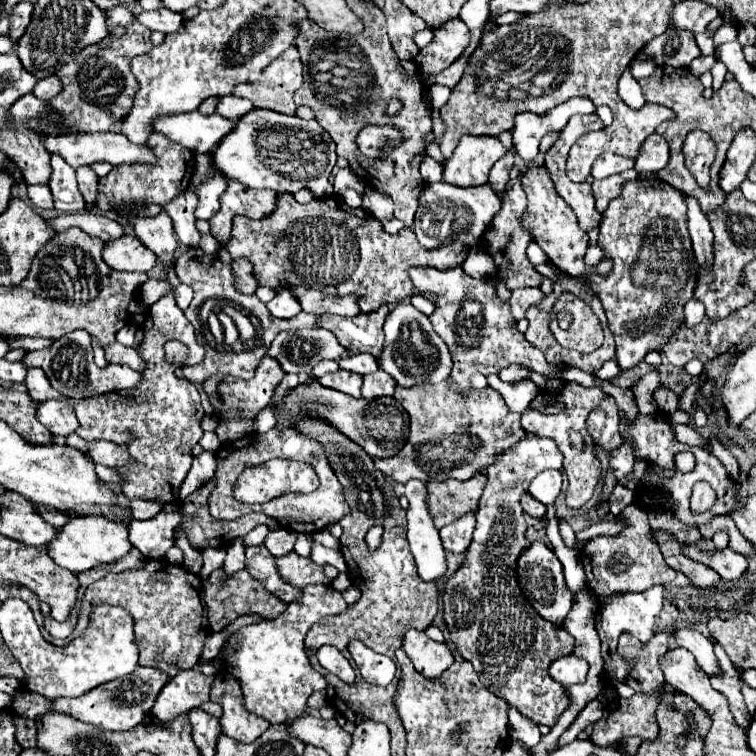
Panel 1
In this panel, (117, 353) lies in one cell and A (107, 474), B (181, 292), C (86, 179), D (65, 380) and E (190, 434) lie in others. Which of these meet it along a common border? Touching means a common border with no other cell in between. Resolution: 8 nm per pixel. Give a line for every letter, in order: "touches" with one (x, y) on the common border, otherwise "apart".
A: apart
B: apart
C: apart
D: touches (125, 365)
E: touches (139, 357)

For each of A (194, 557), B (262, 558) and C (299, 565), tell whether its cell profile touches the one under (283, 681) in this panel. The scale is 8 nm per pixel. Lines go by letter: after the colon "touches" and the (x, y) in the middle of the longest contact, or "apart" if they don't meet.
A: apart
B: touches (297, 599)
C: touches (317, 583)

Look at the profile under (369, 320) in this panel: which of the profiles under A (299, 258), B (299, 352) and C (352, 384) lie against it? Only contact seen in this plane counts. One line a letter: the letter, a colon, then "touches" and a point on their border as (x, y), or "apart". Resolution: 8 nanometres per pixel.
A: touches (376, 309)
B: touches (336, 338)
C: apart

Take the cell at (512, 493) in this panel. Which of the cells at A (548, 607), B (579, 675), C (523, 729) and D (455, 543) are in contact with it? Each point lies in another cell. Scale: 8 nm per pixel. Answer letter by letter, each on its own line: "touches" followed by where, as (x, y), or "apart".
A: touches (525, 596)
B: touches (549, 672)
C: touches (523, 714)
D: touches (473, 532)

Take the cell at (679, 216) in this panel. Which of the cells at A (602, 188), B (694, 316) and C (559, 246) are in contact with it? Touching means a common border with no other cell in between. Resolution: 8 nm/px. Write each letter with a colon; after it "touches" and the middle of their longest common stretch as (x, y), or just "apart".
A: touches (620, 193)
B: touches (683, 308)
C: touches (611, 268)

